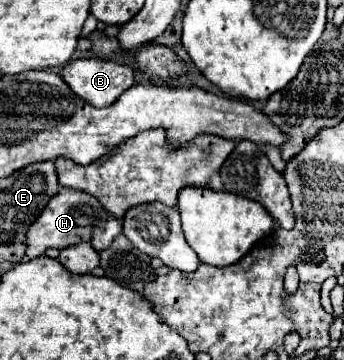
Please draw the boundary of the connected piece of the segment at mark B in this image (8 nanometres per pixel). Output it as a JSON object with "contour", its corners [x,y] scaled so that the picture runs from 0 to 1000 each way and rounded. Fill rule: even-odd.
{"contour":[[[288,161],[206,167],[177,211],[230,272],[282,300],[323,294],[392,228],[381,183]]]}

